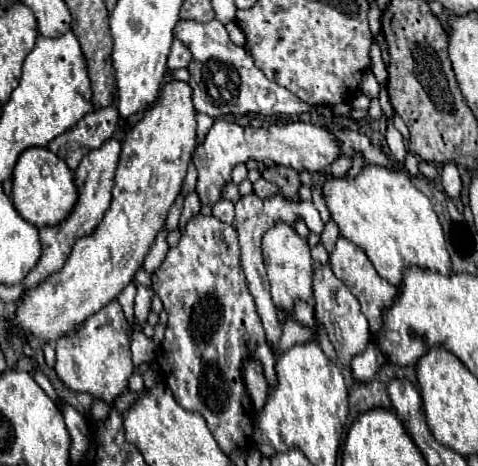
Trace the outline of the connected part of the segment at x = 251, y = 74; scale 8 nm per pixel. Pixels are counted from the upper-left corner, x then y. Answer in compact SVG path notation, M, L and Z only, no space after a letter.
M181 20L177 22L173 36L181 40L193 60L189 62L187 70L191 74L189 86L193 90L193 108L195 112L207 114L211 118L221 116L243 116L243 114L263 114L263 116L279 116L279 114L311 114L317 112L317 106L305 104L295 94L265 78L265 74L255 66L251 54L235 46L227 34L225 24L213 20L209 24L199 24L195 20Z

